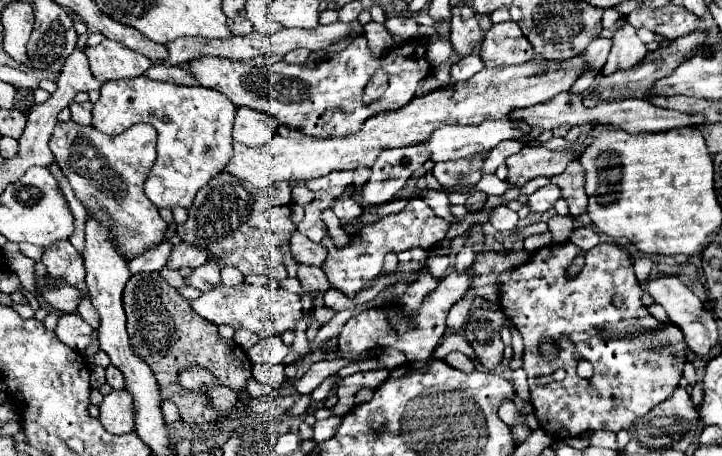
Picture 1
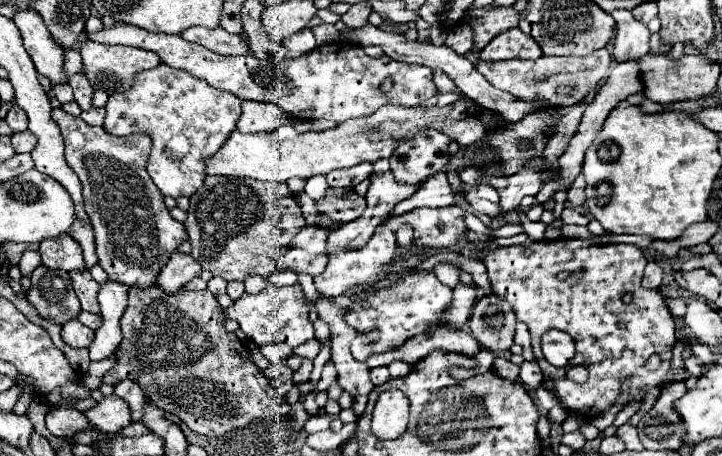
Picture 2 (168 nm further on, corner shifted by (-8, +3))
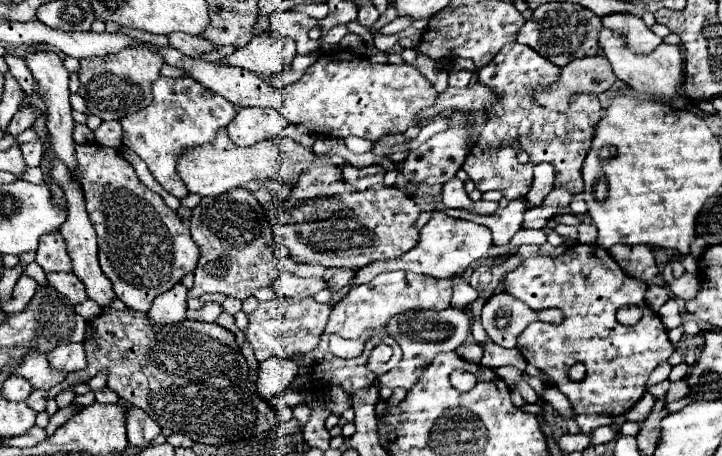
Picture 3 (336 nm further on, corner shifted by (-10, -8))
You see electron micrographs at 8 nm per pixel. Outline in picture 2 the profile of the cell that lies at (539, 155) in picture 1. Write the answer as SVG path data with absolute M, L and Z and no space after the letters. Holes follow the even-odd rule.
M522 167L518 173L510 177L492 177L492 185L500 193L500 207L502 211L512 211L520 205L522 197L536 195L540 185L554 175L554 169L536 169L536 167Z

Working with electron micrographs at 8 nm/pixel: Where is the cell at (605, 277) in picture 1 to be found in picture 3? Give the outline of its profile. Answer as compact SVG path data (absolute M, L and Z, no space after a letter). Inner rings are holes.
M574 244L558 258L528 258L518 270L506 274L504 290L520 296L532 310L560 308L564 312L562 324L532 322L518 336L518 350L528 364L554 380L574 404L576 414L626 414L644 396L650 372L674 352L662 320L644 304L646 284L624 274L610 252L598 244ZM624 304L642 308L644 316L636 326L618 324L616 310ZM576 362L588 368L582 382L570 382L564 376Z

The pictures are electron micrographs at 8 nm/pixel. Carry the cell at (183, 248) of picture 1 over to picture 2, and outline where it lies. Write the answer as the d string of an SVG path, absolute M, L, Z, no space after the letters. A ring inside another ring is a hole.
M174 251L174 255L170 255L168 263L162 267L158 275L158 285L168 293L176 293L200 273L202 273L202 267L198 265L198 261L194 261L192 255Z

